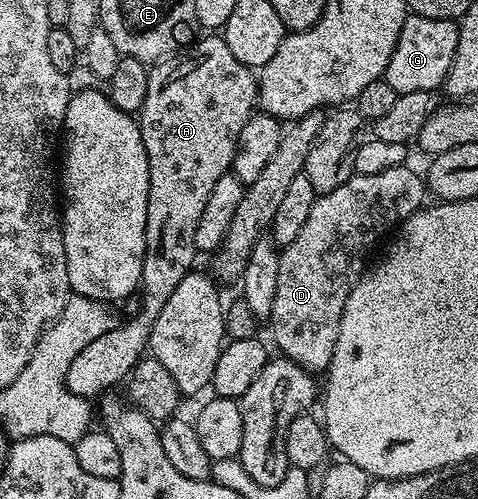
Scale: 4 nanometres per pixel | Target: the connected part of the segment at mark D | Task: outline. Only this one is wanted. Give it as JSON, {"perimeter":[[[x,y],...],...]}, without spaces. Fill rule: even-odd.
{"perimeter":[[[400,164],[391,170],[383,170],[380,174],[354,174],[350,180],[343,182],[343,186],[335,186],[335,190],[318,196],[311,206],[311,214],[307,214],[307,222],[303,222],[303,227],[299,229],[295,242],[280,249],[279,278],[275,282],[275,306],[271,306],[267,327],[273,331],[273,340],[281,351],[278,353],[284,359],[295,362],[314,374],[324,373],[328,369],[335,354],[335,342],[339,338],[343,306],[353,285],[357,283],[357,277],[365,275],[367,271],[365,259],[368,258],[369,251],[426,203],[426,181],[422,173],[420,176],[415,169],[409,167]]]}

